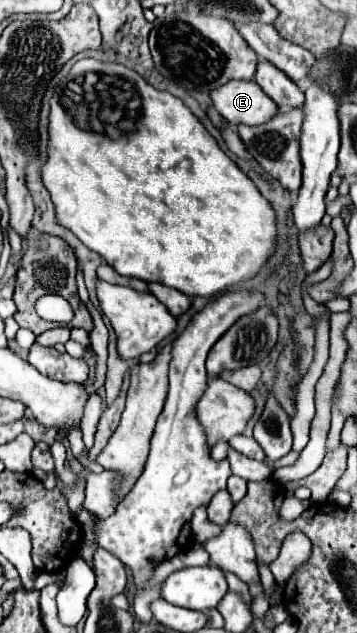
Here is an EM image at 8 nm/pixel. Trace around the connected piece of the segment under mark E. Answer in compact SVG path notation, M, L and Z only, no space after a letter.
M230 80L228 84L212 90L210 96L216 110L230 126L264 124L280 112L276 102L272 102L254 80Z

